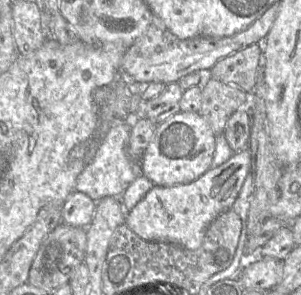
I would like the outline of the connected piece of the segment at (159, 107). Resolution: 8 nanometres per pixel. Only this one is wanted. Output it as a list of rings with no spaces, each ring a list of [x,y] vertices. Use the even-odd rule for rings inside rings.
[[[178,82],[164,86],[162,92],[150,100],[146,100],[136,112],[138,118],[146,118],[155,124],[160,124],[169,117],[180,112],[180,100],[184,90]]]

